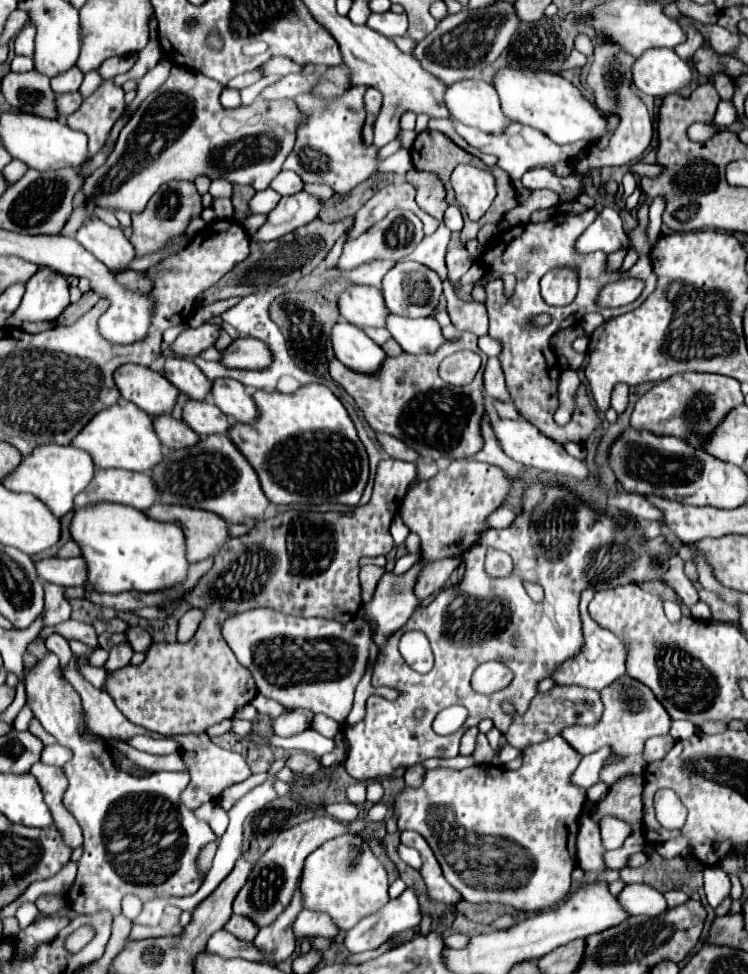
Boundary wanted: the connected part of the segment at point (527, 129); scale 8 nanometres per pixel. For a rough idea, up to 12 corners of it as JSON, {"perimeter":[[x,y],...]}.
{"perimeter":[[455,122],[471,146],[497,156],[519,180],[537,166],[571,160],[585,142],[561,146],[543,132],[513,124],[491,136]]}

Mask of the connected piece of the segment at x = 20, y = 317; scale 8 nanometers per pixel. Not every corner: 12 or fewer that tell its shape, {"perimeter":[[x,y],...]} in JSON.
{"perimeter":[[39,268],[5,320],[53,322],[69,306],[67,280]]}

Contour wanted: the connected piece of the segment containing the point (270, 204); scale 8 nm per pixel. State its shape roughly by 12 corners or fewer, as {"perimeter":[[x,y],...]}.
{"perimeter":[[275,190],[257,192],[249,202],[253,214],[269,214],[281,196]]}

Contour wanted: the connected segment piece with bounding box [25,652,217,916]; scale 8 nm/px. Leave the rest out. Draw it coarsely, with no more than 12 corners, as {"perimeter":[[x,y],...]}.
{"perimeter":[[47,654],[27,702],[73,758],[63,806],[85,842],[77,914],[189,896],[217,840],[187,772],[135,778],[89,730]]}

